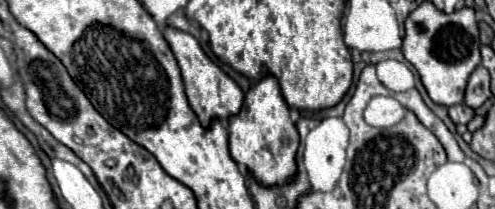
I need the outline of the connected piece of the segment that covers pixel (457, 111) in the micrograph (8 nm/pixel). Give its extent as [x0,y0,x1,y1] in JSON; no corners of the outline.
[448,104,474,124]

